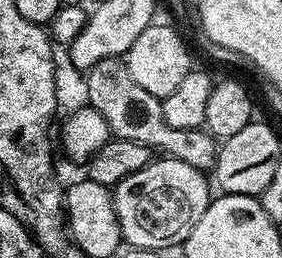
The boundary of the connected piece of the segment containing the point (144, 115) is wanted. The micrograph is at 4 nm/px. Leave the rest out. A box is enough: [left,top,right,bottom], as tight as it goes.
[85,58,218,173]

